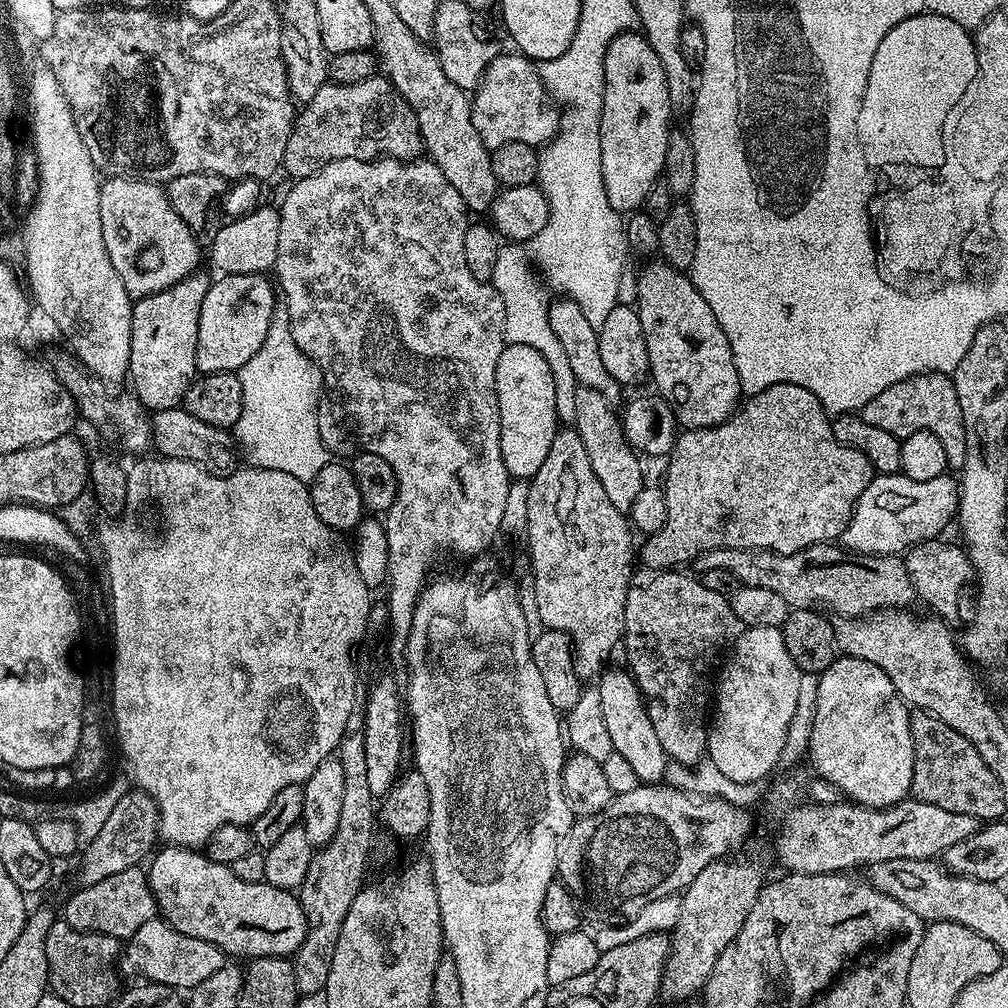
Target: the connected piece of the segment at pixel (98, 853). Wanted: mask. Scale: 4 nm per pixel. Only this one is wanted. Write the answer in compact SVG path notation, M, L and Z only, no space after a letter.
M143 790L128 791L119 799L98 836L83 849L84 861L80 864L79 883L94 886L94 882L102 882L102 878L110 878L110 874L122 874L122 870L137 867L141 863L140 859L144 855L147 857L157 847L159 831L160 811L151 794Z

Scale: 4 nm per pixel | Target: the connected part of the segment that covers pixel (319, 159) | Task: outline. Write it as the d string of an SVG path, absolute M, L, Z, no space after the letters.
M377 74L366 82L323 84L310 103L299 109L286 142L283 171L301 180L322 166L339 160L415 160L424 152L414 110L398 94L387 76Z

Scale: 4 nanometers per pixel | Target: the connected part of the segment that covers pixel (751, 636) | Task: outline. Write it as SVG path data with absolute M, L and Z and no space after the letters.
M758 626L757 628L745 627L741 631L740 635L736 637L736 643L732 645L727 653L726 659L719 669L718 679L714 684L714 711L710 716L708 751L706 753L707 759L709 761L712 759L712 762L710 762L712 768L717 768L726 777L733 779L734 782L748 783L752 786L757 783L756 780L762 779L772 767L777 767L780 764L782 746L786 746L786 734L790 730L790 722L794 718L794 710L798 710L798 686L800 685L801 675L800 667L794 662L794 658L790 658L790 650L786 650L786 642L781 629L771 628L770 626Z

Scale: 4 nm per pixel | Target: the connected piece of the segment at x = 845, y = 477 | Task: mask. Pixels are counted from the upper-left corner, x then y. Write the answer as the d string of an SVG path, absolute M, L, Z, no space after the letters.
M775 384L766 390L762 390L756 396L747 397L733 412L731 418L713 428L689 428L681 431L676 437L676 445L673 446L667 457L668 473L664 476L662 487L666 498L666 518L668 521L662 526L662 530L651 533L644 544L644 549L639 549L638 560L652 570L672 570L684 563L695 561L703 552L709 552L715 548L751 548L765 552L777 552L785 556L794 554L808 548L811 544L826 544L843 537L846 526L852 517L854 506L866 490L866 486L872 481L874 469L865 452L854 450L850 446L842 446L838 438L834 438L829 413L824 411L822 402L810 390L806 390L797 384Z

